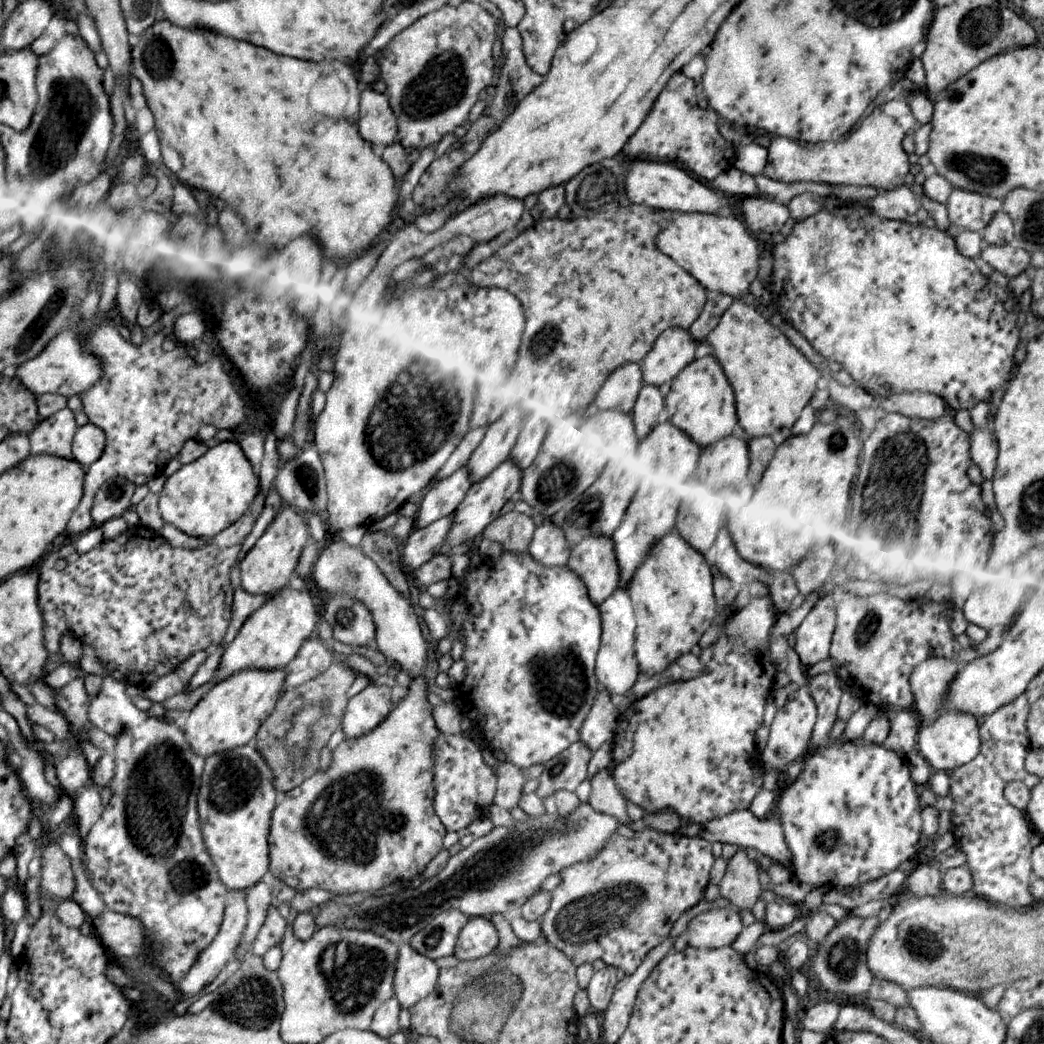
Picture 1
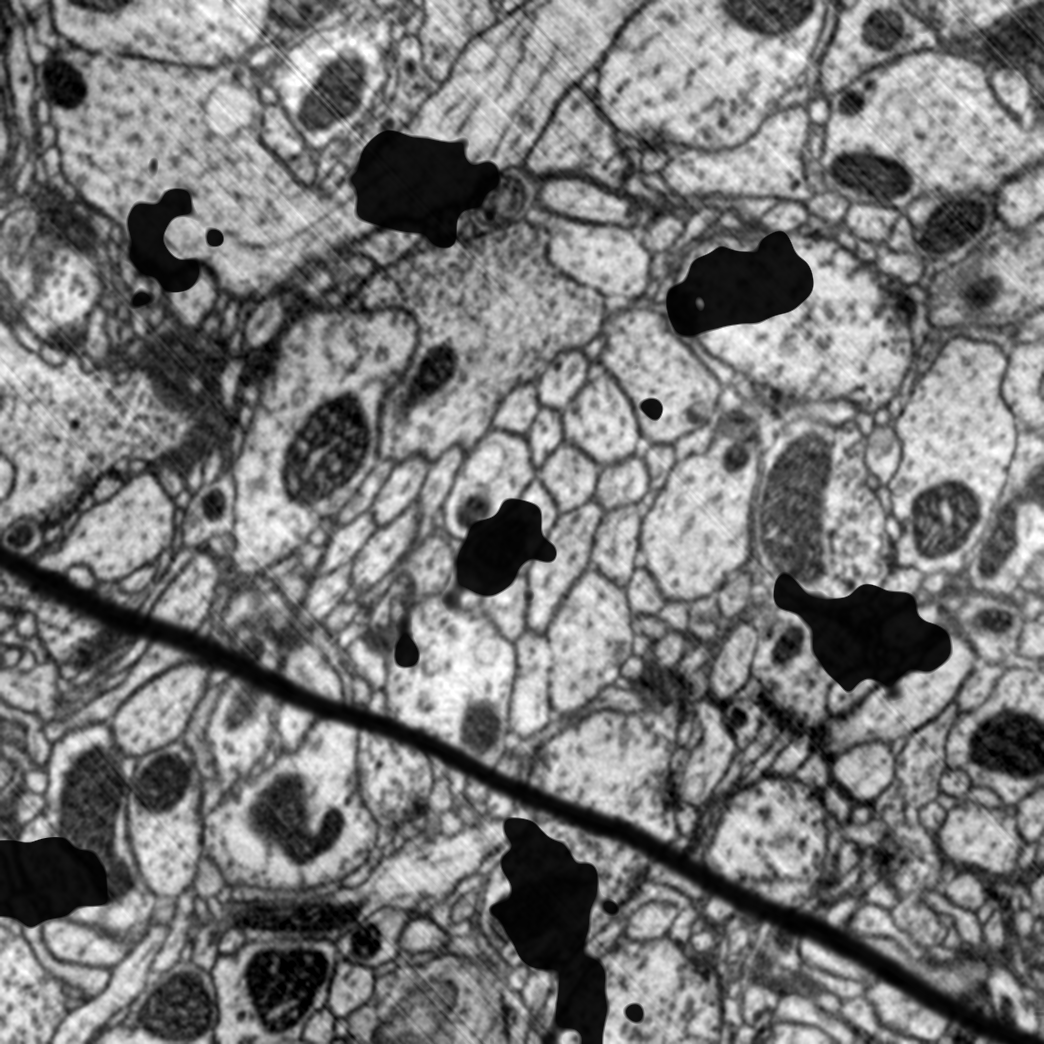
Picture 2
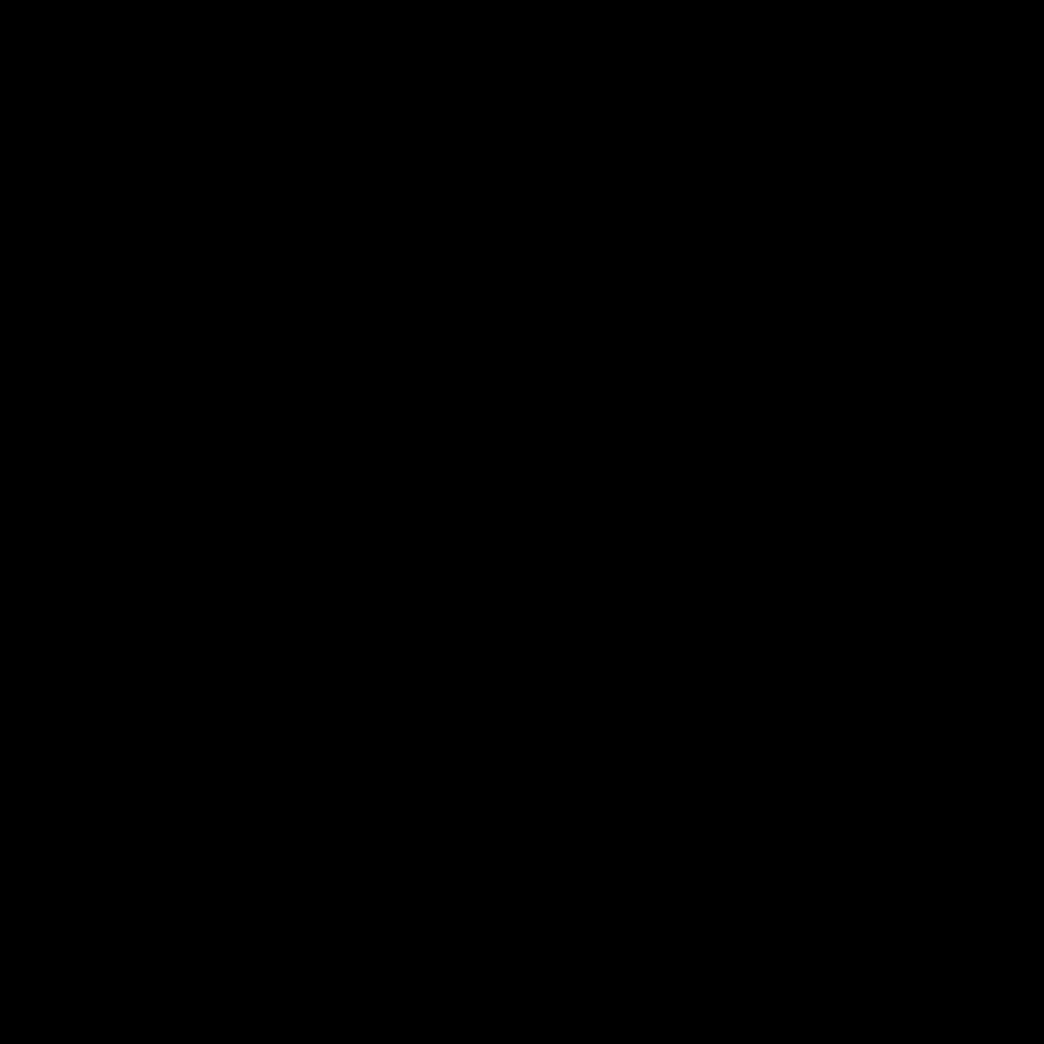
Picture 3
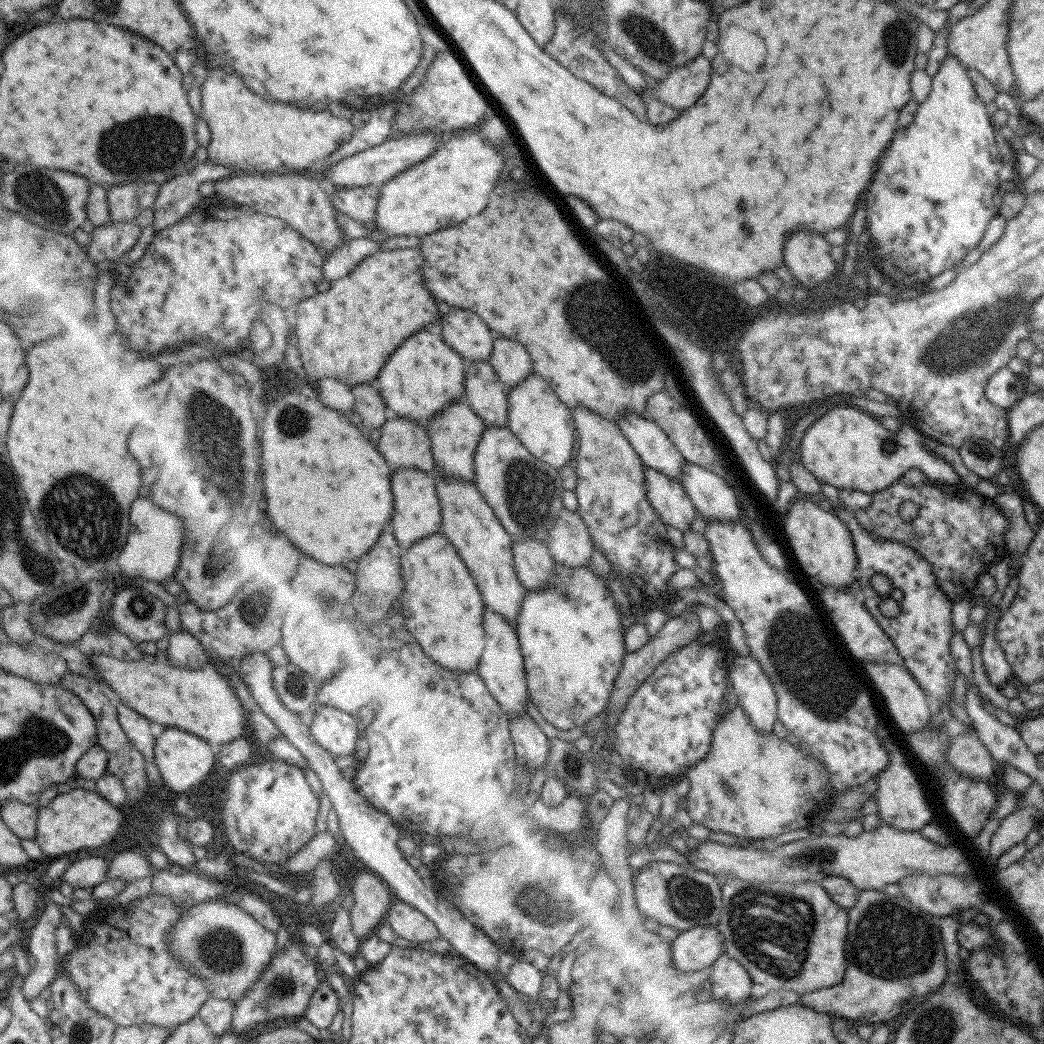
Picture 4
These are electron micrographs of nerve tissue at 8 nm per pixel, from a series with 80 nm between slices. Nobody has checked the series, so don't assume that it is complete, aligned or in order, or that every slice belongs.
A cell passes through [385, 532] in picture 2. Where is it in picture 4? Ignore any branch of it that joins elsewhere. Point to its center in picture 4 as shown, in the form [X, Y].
[667, 498]

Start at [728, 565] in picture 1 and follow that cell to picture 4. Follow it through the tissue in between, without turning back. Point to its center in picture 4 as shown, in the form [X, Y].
[381, 581]

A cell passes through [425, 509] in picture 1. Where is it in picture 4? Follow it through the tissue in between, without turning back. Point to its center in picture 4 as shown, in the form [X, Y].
[714, 500]

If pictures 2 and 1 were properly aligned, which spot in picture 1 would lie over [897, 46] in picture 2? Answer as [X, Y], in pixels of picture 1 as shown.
[996, 39]

